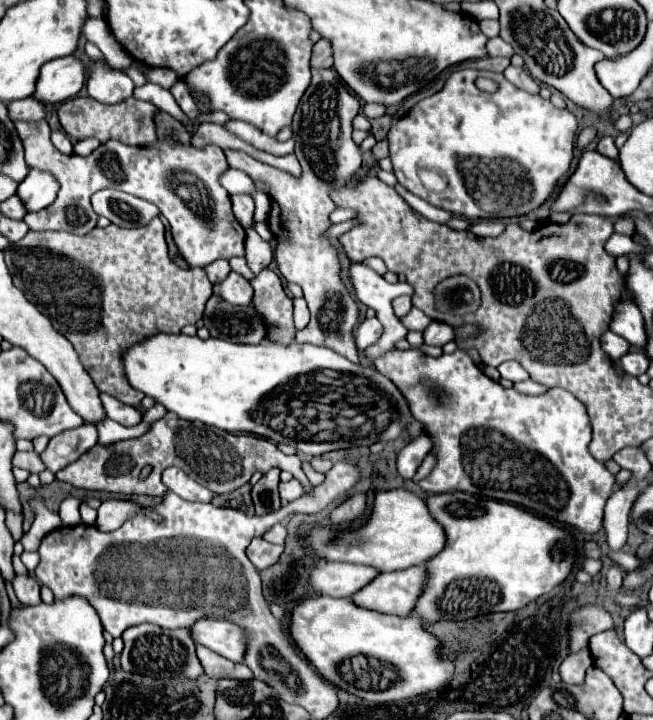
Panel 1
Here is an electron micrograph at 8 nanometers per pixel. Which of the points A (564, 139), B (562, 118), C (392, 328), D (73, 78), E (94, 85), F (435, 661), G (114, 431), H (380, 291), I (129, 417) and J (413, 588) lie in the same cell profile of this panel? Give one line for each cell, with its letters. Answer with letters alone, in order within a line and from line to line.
A B
C H
D
E
F
G
I
J

